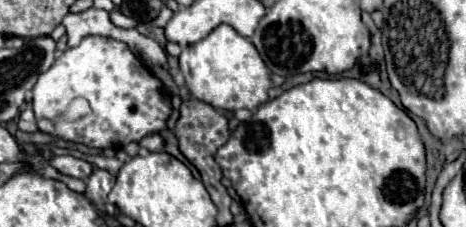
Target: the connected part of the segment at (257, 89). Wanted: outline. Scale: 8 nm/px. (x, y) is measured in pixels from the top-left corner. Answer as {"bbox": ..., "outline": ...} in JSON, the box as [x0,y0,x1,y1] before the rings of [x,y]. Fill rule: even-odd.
{"bbox":[179,24,271,112],"outline":[[[227,24],[217,26],[201,42],[183,48],[179,56],[179,66],[189,92],[197,100],[213,108],[229,110],[229,112],[235,112],[241,108],[255,110],[257,106],[267,102],[271,78],[265,62],[259,58],[259,52],[255,50],[255,46],[247,38],[239,36]]]}

